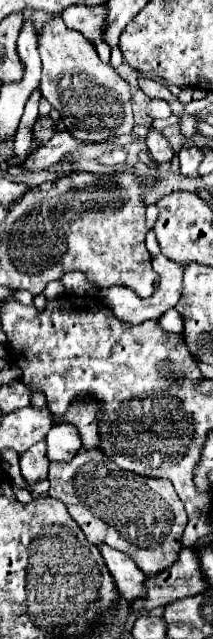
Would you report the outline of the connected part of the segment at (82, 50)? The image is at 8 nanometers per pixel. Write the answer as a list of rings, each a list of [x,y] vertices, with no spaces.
[[[54,18],[40,32],[38,50],[42,56],[40,92],[60,112],[60,122],[74,138],[82,142],[104,142],[112,136],[132,132],[136,124],[130,106],[130,84],[96,56],[94,46],[80,32],[68,30],[62,18]]]

